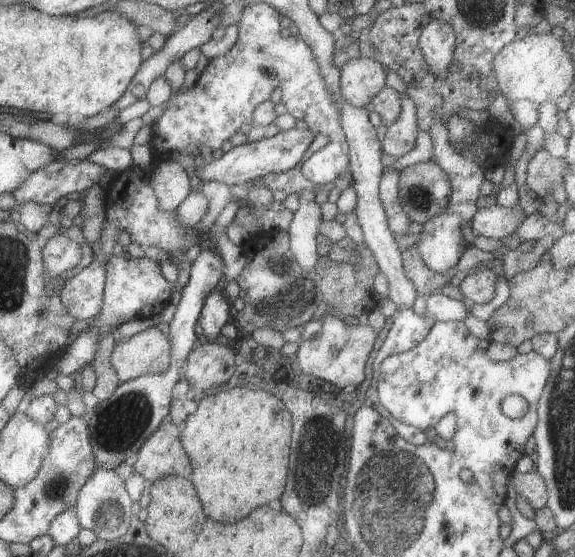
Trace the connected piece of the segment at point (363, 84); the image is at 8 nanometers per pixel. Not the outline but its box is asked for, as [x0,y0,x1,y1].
[339,57,386,108]

